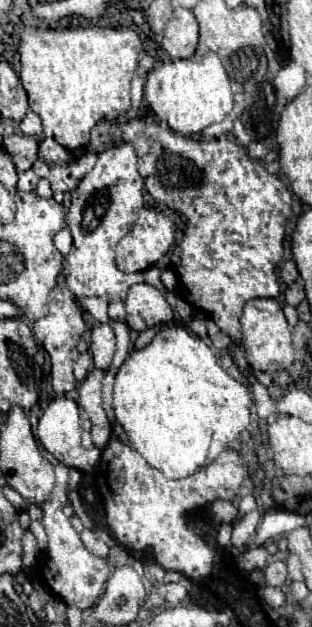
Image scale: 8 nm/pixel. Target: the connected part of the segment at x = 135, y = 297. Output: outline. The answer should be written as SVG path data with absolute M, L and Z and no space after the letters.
M148 283L132 285L124 305L126 323L132 331L144 331L172 319L172 309L164 299L164 293Z

